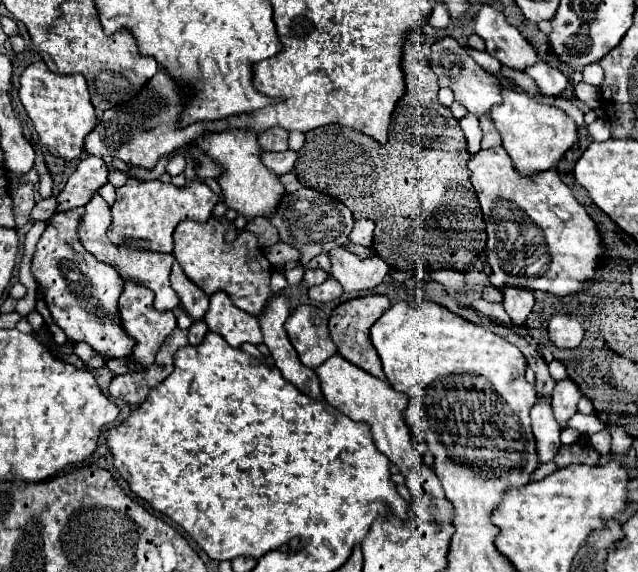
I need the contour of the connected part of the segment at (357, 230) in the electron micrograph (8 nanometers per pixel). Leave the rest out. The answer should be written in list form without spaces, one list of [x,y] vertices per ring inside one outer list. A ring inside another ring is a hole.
[[[356,220],[354,230],[350,232],[350,240],[354,244],[370,246],[372,244],[372,232],[374,232],[374,222],[372,220]]]

